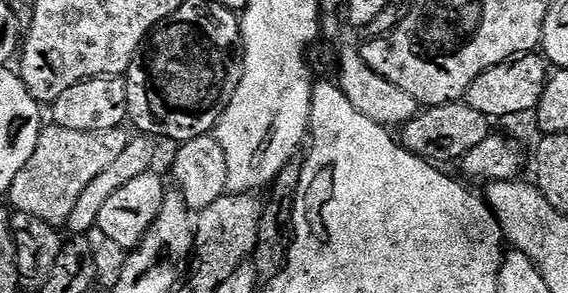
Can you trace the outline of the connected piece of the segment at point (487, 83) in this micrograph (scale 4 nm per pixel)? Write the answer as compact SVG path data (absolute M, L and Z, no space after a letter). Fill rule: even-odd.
M527 53L516 55L506 63L492 65L492 69L484 69L472 85L468 85L464 101L472 105L472 109L484 113L491 121L502 119L505 115L522 115L525 111L537 112L540 97L544 97L546 84L550 82L551 64L545 54Z

